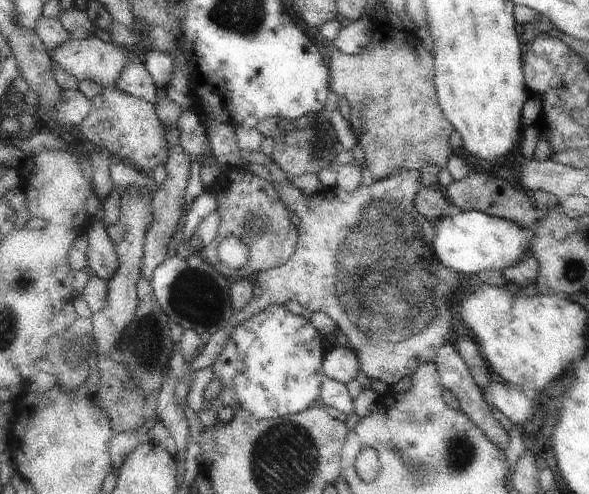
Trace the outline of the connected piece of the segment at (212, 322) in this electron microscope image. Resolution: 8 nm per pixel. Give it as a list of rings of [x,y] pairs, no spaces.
[[[196,250],[192,256],[170,256],[154,272],[151,286],[154,295],[171,322],[184,330],[194,330],[199,334],[214,334],[228,326],[230,318],[236,314],[231,300],[232,279],[224,277],[218,270],[208,264]]]

